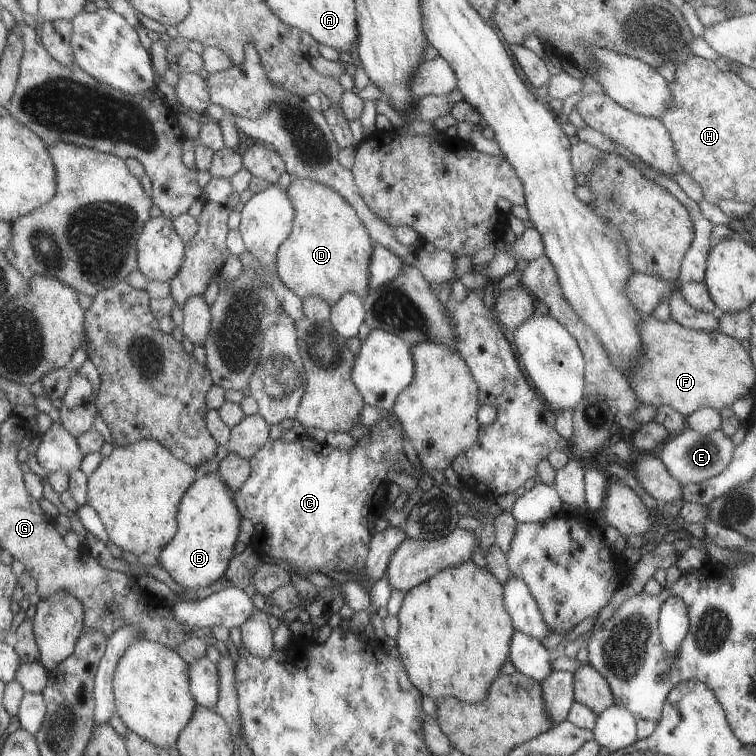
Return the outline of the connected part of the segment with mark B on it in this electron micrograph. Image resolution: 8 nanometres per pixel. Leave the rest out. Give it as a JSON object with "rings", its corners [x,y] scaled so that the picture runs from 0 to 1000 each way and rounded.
{"rings":[[[283,624],[265,628],[241,656],[234,706],[217,726],[209,728],[209,746],[241,778],[255,780],[278,775],[303,751],[321,685],[310,667],[308,652],[298,634]]]}

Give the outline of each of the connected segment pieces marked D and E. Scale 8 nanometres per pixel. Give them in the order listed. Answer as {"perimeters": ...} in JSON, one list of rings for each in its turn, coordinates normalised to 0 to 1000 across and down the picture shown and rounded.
{"perimeters":[[[[389,235],[378,249],[378,257],[388,263],[393,286],[389,288],[386,308],[381,317],[370,325],[366,339],[366,362],[374,376],[398,396],[423,392],[437,405],[442,405],[458,388],[463,386],[481,394],[489,385],[488,349],[493,341],[495,320],[468,272],[454,258],[447,257],[440,247],[410,237]]],[[[906,566],[892,578],[886,578],[866,599],[878,612],[889,632],[894,632],[899,640],[906,642],[931,638],[938,632],[950,630],[966,614],[971,594],[968,579],[959,575],[955,567],[929,577],[921,569]]]]}

